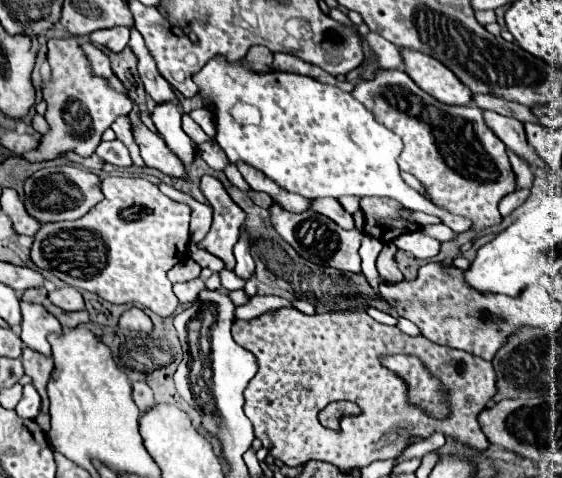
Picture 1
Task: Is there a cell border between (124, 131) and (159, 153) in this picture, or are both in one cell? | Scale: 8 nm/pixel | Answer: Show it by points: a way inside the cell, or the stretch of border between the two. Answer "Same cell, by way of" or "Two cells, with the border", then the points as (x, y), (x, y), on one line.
Two cells, with the border (129, 115), (132, 125), (134, 125), (134, 135), (137, 144), (140, 148), (141, 156), (145, 161), (146, 167)

